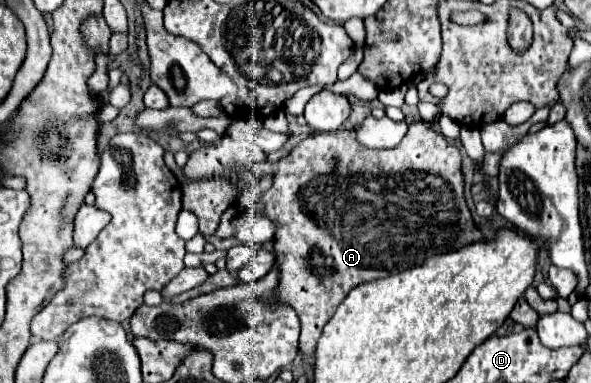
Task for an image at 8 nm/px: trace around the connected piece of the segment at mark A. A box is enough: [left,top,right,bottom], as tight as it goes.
[181,119,483,365]

